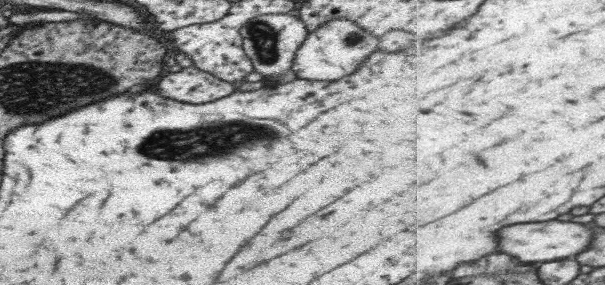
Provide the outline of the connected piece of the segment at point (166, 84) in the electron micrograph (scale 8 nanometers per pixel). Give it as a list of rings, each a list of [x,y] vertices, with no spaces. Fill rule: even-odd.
[[[193,65],[170,72],[157,82],[159,96],[196,105],[226,97],[236,89],[236,84],[222,81]]]

